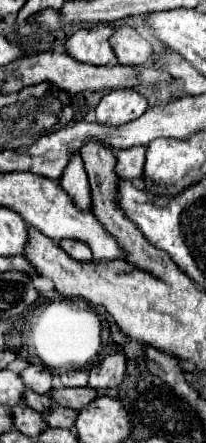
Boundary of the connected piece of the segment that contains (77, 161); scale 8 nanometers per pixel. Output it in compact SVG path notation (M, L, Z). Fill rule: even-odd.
M75 153L71 157L71 163L65 167L59 185L67 191L67 195L71 195L75 207L83 207L83 211L91 211L93 213L93 201L91 201L91 187L89 187L89 179L87 173L83 169L83 161L81 155Z

